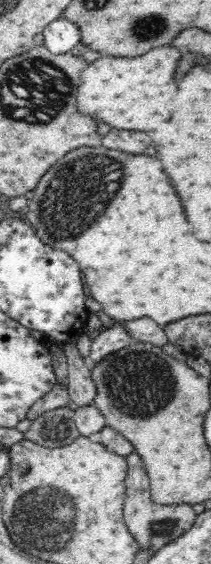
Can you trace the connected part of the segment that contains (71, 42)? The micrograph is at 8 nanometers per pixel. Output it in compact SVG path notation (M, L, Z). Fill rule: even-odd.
M61 16L45 27L42 36L49 51L53 54L63 54L70 52L69 50L80 42L81 31L77 24Z

